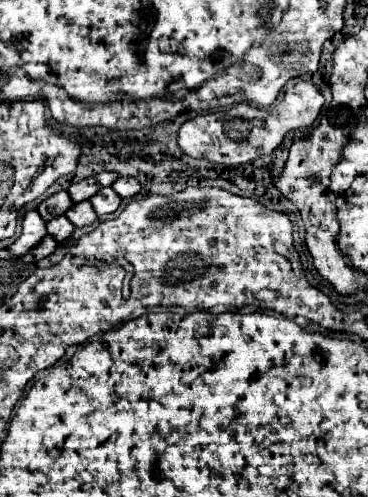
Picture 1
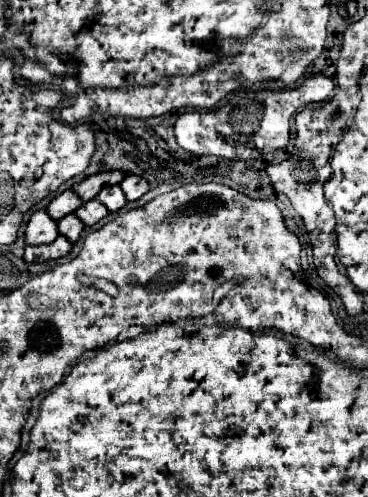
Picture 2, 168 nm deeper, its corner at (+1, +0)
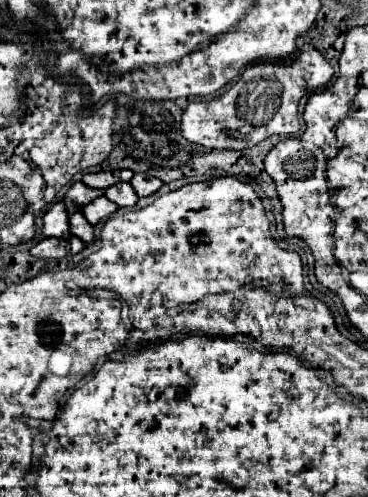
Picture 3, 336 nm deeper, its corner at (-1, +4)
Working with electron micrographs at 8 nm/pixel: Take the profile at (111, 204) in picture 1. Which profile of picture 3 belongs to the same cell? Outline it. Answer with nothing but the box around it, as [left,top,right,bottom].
[106,183,138,207]

